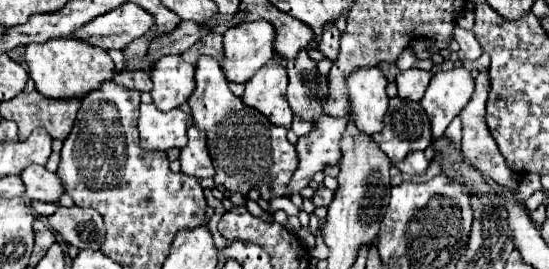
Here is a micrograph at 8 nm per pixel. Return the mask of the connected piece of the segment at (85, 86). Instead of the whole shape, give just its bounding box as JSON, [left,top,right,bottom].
[25,38,115,100]

